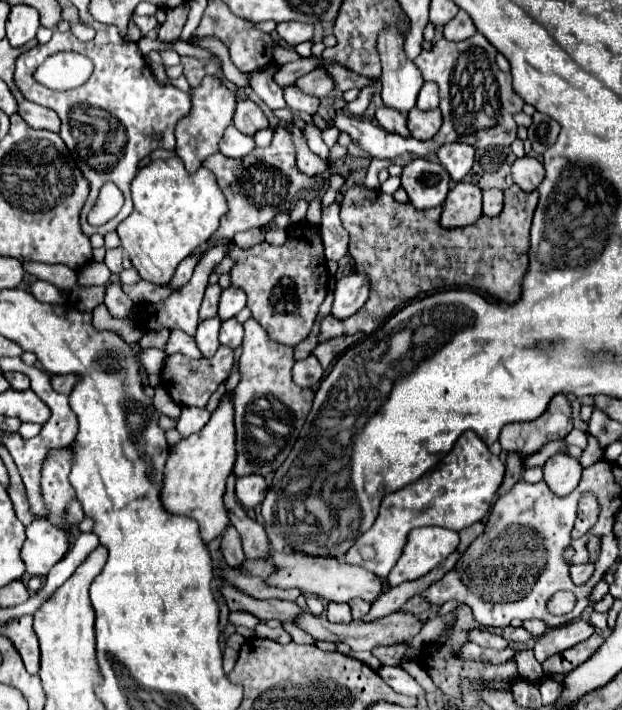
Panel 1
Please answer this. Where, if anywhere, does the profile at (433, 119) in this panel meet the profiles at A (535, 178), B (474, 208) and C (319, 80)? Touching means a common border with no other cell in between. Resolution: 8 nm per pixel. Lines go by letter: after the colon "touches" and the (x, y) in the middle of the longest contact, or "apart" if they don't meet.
A: apart
B: apart
C: apart

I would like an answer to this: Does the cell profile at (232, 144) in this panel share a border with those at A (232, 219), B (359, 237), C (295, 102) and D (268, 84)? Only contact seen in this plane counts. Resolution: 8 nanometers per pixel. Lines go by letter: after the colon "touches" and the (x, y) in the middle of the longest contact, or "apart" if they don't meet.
A: touches (237, 157)
B: apart
C: apart
D: apart

